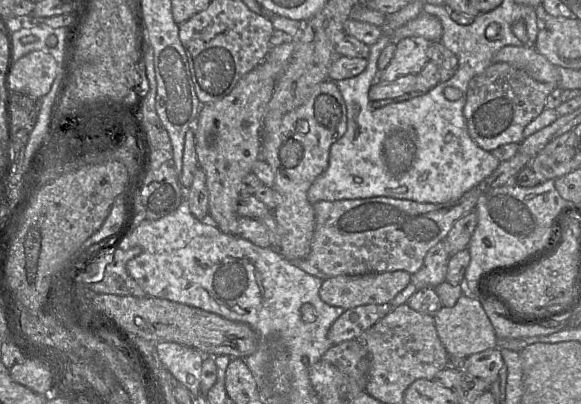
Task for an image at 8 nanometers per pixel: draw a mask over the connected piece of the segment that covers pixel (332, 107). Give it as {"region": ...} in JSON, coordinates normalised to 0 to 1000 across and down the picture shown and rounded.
{"region":[[[563,196],[542,215],[525,255],[491,282],[478,314],[451,327],[448,389],[465,408],[473,438],[470,465],[484,485],[484,502],[470,530],[484,562],[480,626],[494,644],[520,641],[534,626],[542,527],[528,475],[563,418],[568,366],[596,322],[594,250],[580,205]]]}

